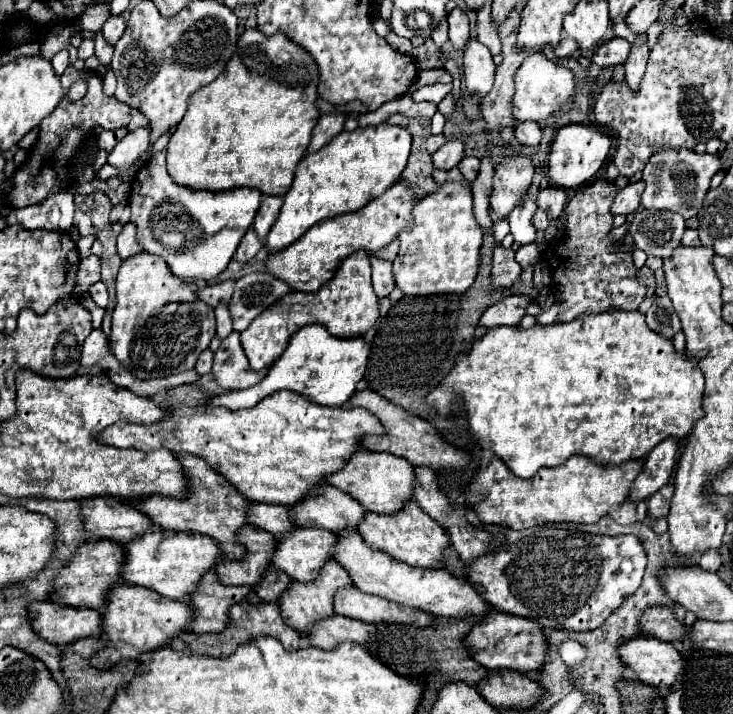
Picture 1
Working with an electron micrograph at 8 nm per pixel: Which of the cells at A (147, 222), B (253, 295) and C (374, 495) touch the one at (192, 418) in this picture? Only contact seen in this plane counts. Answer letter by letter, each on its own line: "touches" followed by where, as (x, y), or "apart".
A: apart
B: apart
C: touches (341, 466)

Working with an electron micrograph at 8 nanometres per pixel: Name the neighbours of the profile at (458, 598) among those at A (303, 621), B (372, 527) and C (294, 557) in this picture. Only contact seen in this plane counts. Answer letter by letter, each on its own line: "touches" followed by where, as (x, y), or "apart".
A: touches (343, 568)
B: touches (391, 556)
C: touches (334, 543)

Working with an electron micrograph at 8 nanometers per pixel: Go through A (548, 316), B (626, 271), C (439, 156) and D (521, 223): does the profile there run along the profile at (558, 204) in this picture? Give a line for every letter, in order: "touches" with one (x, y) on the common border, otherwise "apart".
A: apart
B: touches (565, 206)
C: apart
D: touches (536, 200)

